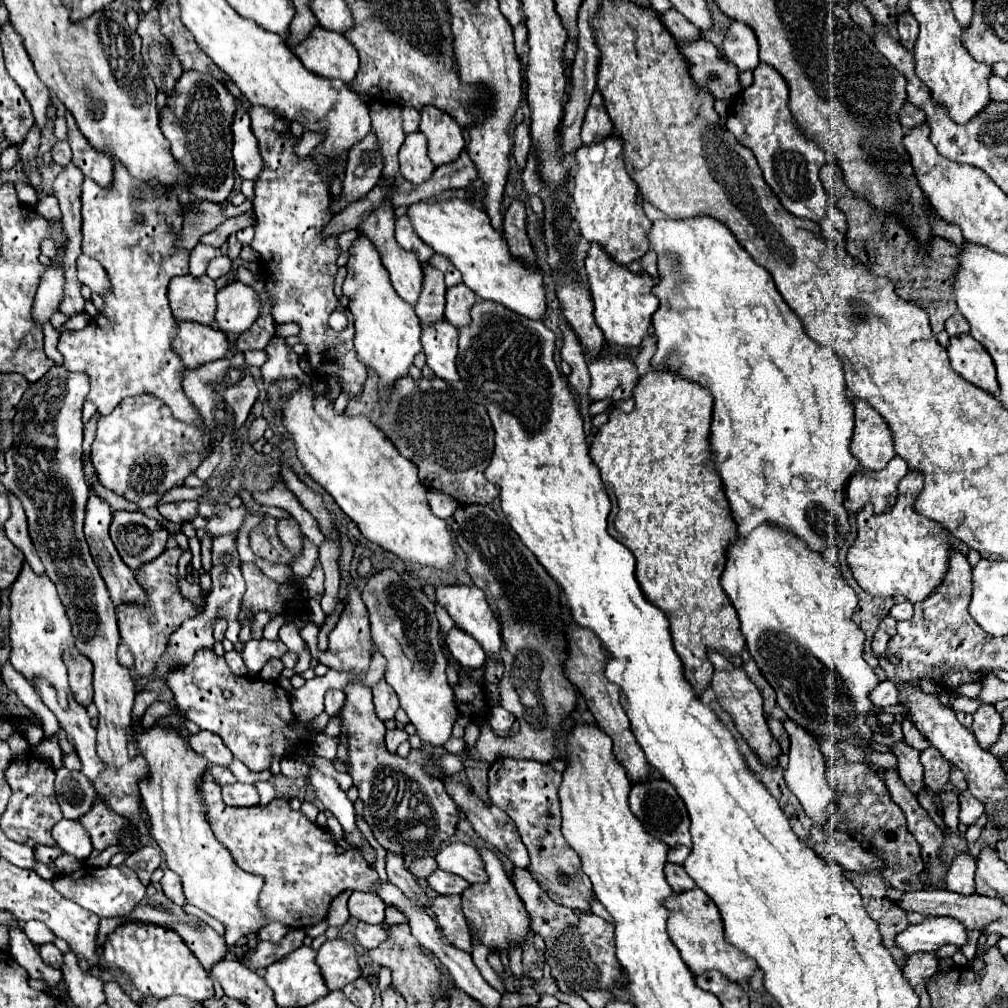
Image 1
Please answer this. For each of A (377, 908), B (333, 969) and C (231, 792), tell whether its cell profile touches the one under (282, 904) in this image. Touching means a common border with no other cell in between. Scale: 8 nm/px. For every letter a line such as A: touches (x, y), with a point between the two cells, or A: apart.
A: touches (361, 891)
B: apart
C: touches (234, 805)

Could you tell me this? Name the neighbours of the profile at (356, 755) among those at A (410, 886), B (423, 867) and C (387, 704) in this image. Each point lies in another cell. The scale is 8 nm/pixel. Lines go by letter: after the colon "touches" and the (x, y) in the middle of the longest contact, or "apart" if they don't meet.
A: touches (395, 853)
B: touches (424, 855)
C: touches (374, 707)

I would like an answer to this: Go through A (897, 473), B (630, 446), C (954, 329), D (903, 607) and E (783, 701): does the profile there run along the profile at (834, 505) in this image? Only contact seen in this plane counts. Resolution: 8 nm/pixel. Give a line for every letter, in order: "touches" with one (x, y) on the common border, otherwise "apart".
A: touches (846, 488)
B: touches (709, 432)
C: apart
D: apart
E: touches (786, 532)

